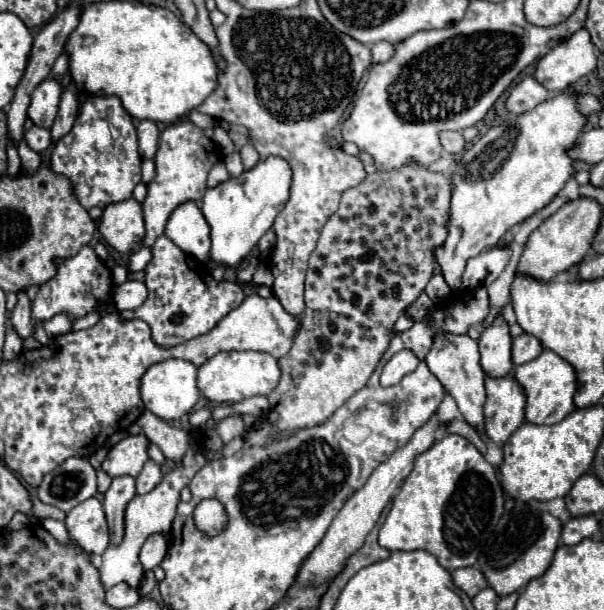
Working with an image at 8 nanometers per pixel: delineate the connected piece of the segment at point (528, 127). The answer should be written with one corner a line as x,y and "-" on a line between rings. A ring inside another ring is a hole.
556,94
546,102
538,104
534,110
528,110
508,124
500,124
490,128
480,140
472,144
470,150
458,160
456,170
452,172
452,200
450,200
450,216
448,216
448,238
444,244
436,246
432,252
436,264
442,268
442,276
446,284
456,292
462,282
462,272
466,268
468,258
478,256
482,250
492,248
498,240
514,226
530,218
534,212
542,210
558,190
572,178
574,168
572,160
566,154
566,148
574,146
578,134
584,126
584,116
576,110
576,96
574,94

